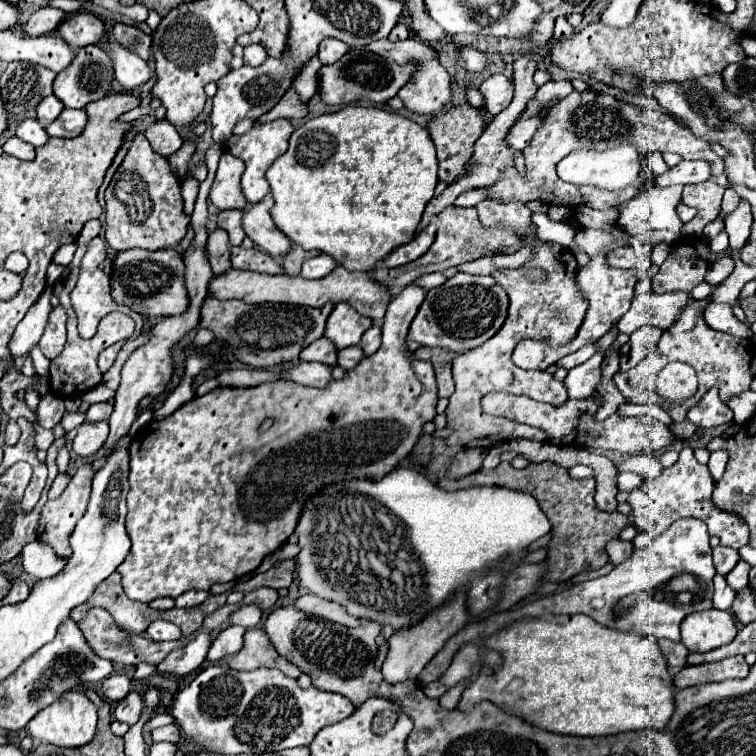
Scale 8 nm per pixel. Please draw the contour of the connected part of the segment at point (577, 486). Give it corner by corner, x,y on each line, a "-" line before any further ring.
500,462
494,470
476,470
468,476
462,478
442,478
440,486
444,490
458,490
458,488
468,488
468,486
478,486
478,484
500,484
506,488
516,488
530,492
538,502
544,514
552,520
552,542
548,544
548,560
546,564
550,566
550,572
546,578
550,582
564,582
570,580
576,574
598,570
604,564
610,562
606,544
614,538
620,536
620,532
630,524
628,516
620,512
602,512
596,508
594,494
596,494
596,480
594,478
584,478
576,480
568,474
568,468
550,468
550,462
540,462
540,464
530,464
522,470
516,470
510,462

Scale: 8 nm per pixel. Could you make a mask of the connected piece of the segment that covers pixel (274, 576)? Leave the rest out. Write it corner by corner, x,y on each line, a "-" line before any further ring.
282,560
278,562
274,568
270,568
264,574
256,574
252,576
248,582
238,582
235,590
244,592
252,592
256,588
268,586
268,588
282,588
282,586
290,586
292,584
292,574
294,574
294,560

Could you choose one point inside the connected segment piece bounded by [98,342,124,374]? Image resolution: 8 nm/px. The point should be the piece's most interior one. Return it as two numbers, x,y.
106,359

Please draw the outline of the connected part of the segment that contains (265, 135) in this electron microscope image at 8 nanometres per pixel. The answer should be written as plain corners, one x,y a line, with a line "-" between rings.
274,120
274,122
268,122
268,124
254,124
254,128
246,134
232,135
230,143
228,143
228,152
232,152
234,156
242,158
246,162
246,170
242,174
242,190
244,190
244,196
248,200
248,204
256,204
260,202
268,192
270,192
270,184
266,180
266,170
272,166
272,162
276,158
280,158
286,148
288,148
288,138
290,134
294,132
294,126
288,122
288,120

